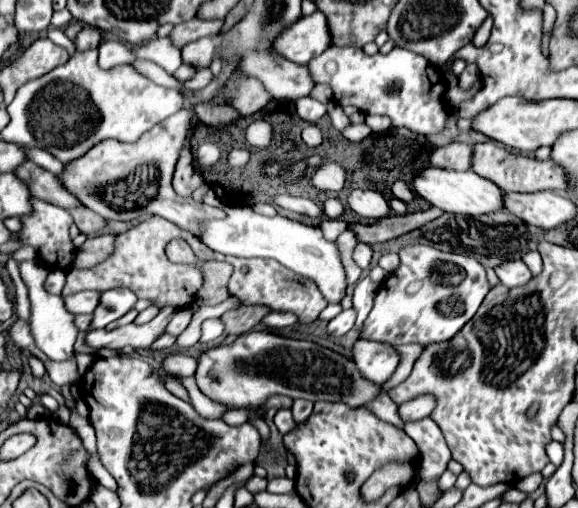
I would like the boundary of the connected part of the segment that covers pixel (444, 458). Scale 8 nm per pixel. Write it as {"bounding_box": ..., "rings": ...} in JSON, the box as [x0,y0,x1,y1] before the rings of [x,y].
{"bounding_box":[406,417,452,481],"rings":[[[424,417],[420,421],[406,421],[406,433],[416,441],[422,459],[420,459],[420,477],[424,481],[438,479],[452,461],[452,453],[444,441],[440,427]]]}

